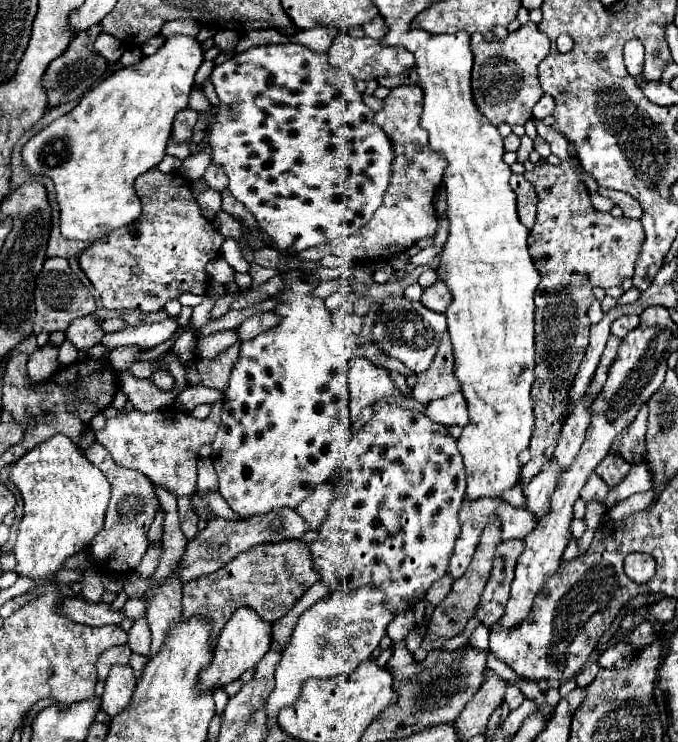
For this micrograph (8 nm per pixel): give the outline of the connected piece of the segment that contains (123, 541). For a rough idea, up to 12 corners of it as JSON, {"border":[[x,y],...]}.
{"border":[[85,450],[111,484],[101,534],[89,550],[121,574],[135,570],[159,510],[145,474]]}

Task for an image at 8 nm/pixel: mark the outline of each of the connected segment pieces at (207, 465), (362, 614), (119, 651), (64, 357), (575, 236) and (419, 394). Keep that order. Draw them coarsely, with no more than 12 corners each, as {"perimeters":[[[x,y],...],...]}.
{"perimeters":[[[209,458],[197,463],[197,493],[215,492],[219,482]],[[375,586],[337,590],[299,618],[267,724],[305,680],[351,674],[395,614]],[[127,644],[105,650],[97,660],[99,680],[105,680],[111,666],[129,664]],[[65,340],[59,346],[59,362],[69,366],[77,360],[77,348]],[[579,160],[535,164],[535,426],[553,458],[589,346],[593,288],[621,286],[641,220],[597,212]],[[445,334],[429,370],[411,396],[421,404],[459,390],[453,350]]]}

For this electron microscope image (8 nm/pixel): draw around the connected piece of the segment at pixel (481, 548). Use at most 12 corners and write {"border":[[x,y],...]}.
{"border":[[499,518],[487,522],[467,572],[435,608],[421,648],[443,650],[461,634],[501,544]]}

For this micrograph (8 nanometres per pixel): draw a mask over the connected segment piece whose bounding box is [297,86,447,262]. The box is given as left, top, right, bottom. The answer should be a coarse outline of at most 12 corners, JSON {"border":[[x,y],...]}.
{"border":[[399,86],[375,122],[389,134],[391,184],[349,238],[299,252],[389,260],[435,236],[447,162],[419,126],[423,90]]}

